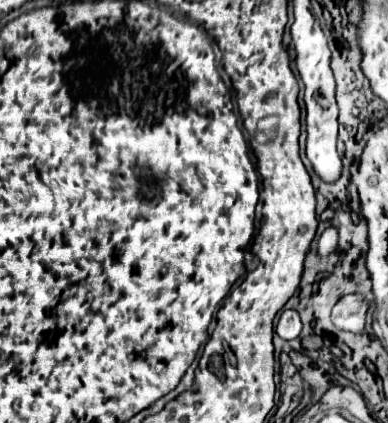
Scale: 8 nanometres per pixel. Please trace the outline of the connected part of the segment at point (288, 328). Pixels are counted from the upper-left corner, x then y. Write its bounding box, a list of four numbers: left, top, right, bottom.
[276,310,302,340]

